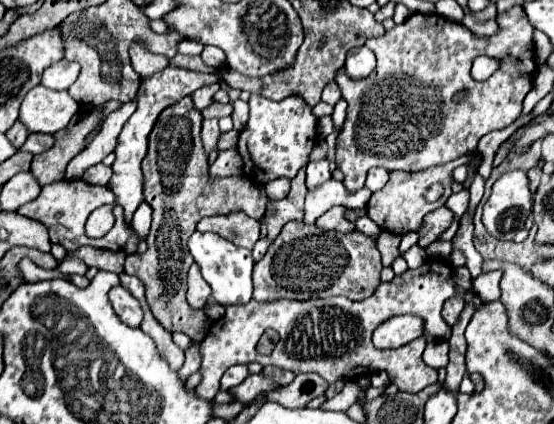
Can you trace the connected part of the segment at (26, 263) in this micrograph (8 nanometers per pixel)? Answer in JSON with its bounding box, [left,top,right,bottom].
[18,257,66,281]

